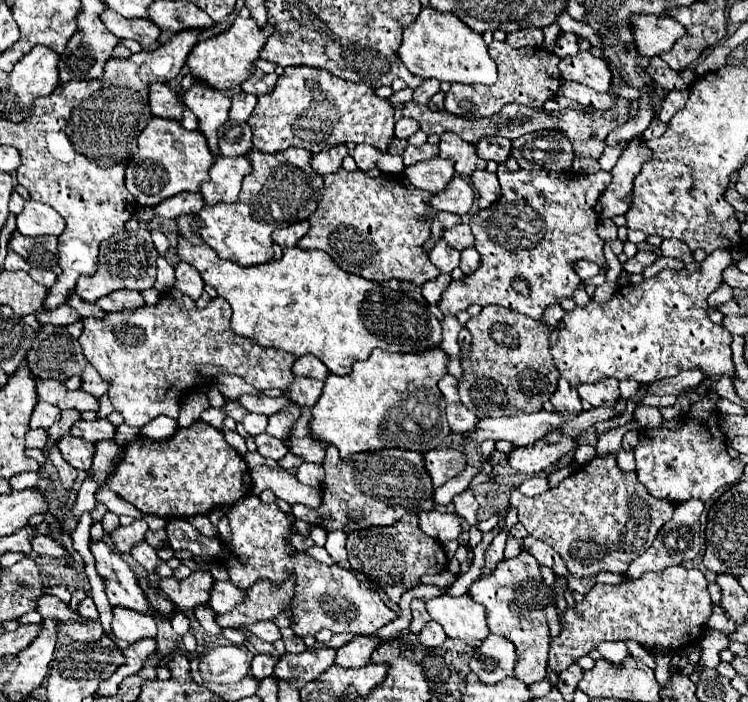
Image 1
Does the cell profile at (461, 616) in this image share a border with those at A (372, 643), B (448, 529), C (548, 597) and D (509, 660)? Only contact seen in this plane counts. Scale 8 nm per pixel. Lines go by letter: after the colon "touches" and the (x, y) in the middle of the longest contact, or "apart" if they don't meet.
A: apart
B: apart
C: touches (484, 609)
D: touches (483, 639)

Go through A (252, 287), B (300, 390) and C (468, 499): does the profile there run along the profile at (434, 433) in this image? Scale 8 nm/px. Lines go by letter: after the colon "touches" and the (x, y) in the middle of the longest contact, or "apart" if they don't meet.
A: touches (386, 351)
B: touches (320, 395)
C: apart

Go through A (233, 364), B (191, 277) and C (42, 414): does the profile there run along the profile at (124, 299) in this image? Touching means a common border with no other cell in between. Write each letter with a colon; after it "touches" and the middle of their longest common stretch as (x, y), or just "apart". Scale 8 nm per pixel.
A: touches (125, 309)
B: apart
C: apart

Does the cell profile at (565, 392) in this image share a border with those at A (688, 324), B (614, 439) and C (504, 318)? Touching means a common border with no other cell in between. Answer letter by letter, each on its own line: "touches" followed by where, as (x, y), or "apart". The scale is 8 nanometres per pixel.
A: touches (568, 382)
B: apart
C: touches (555, 389)

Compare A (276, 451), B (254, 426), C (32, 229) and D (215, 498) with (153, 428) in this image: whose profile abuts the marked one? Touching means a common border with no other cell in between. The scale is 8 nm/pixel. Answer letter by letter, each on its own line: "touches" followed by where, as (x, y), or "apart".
A: apart
B: apart
C: apart
D: touches (157, 439)

